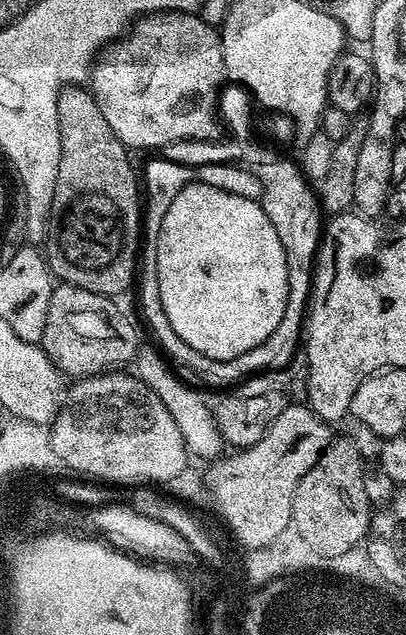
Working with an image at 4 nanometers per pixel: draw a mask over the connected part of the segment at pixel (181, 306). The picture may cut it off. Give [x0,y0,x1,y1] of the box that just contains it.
[158,183,288,360]

